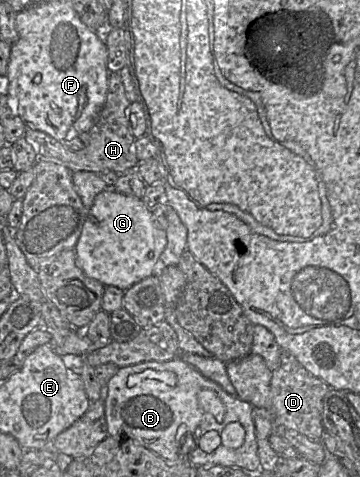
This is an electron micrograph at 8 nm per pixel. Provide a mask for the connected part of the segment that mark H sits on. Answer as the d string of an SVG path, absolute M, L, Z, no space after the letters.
M110 73L106 101L99 116L90 129L89 144L80 151L71 151L62 141L55 140L49 135L26 127L24 137L35 146L37 160L43 159L63 165L71 171L90 171L94 173L116 172L123 174L136 170L140 163L136 157L135 140L130 127L130 105L119 73Z

